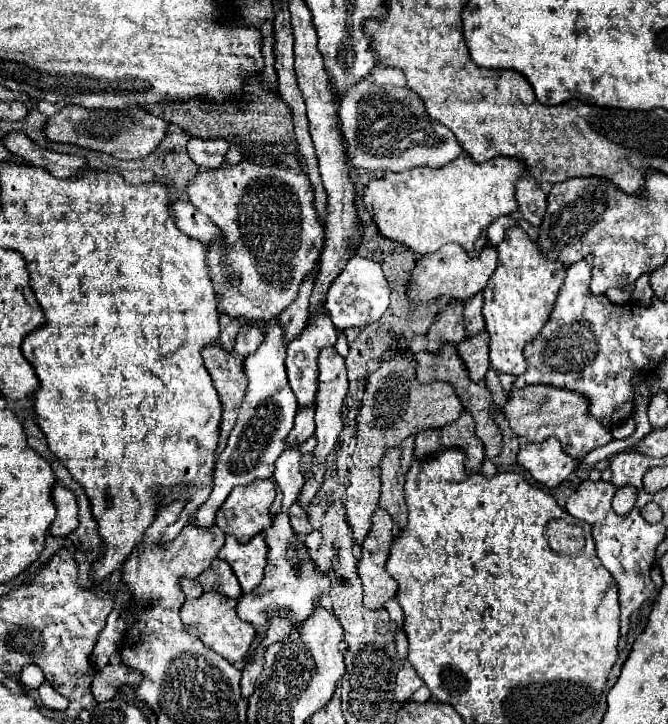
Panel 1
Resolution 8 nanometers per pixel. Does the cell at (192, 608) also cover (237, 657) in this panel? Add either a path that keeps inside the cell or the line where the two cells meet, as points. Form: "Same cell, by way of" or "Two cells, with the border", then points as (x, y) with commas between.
Same cell, by way of (214, 628)

